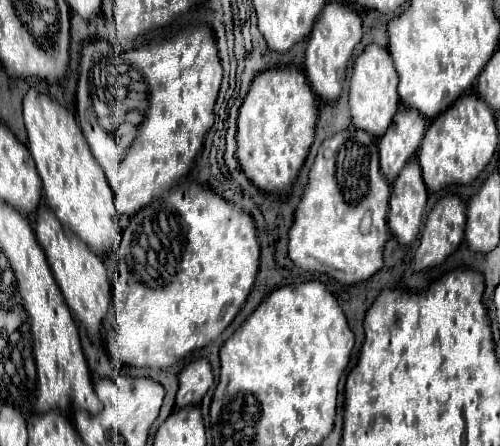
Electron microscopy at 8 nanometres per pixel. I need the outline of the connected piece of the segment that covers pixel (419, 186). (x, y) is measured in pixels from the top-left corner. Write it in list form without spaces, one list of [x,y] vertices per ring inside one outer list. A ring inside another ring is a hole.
[[[411,158],[405,170],[393,182],[389,200],[389,228],[399,244],[411,244],[421,228],[421,216],[427,204],[427,188],[421,178],[421,168],[417,160]]]

